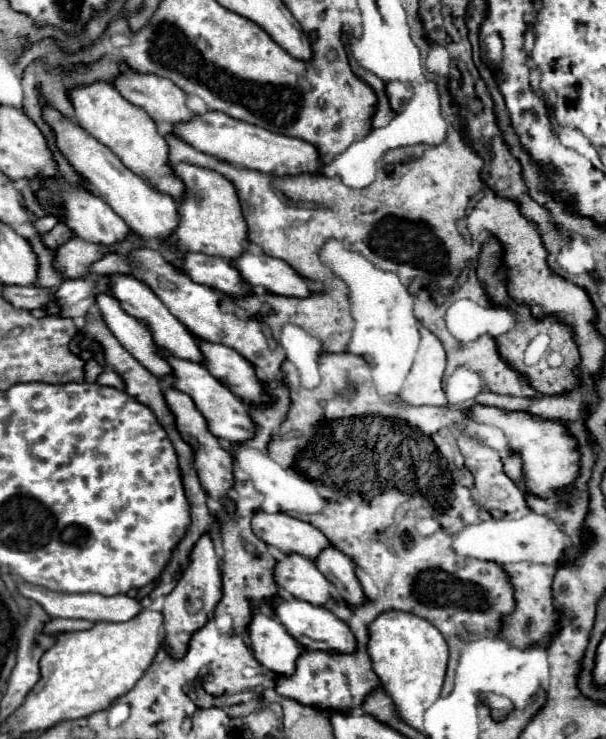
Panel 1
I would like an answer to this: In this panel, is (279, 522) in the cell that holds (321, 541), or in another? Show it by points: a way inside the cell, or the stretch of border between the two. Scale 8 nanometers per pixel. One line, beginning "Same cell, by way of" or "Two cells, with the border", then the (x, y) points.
Same cell, by way of (300, 531)

